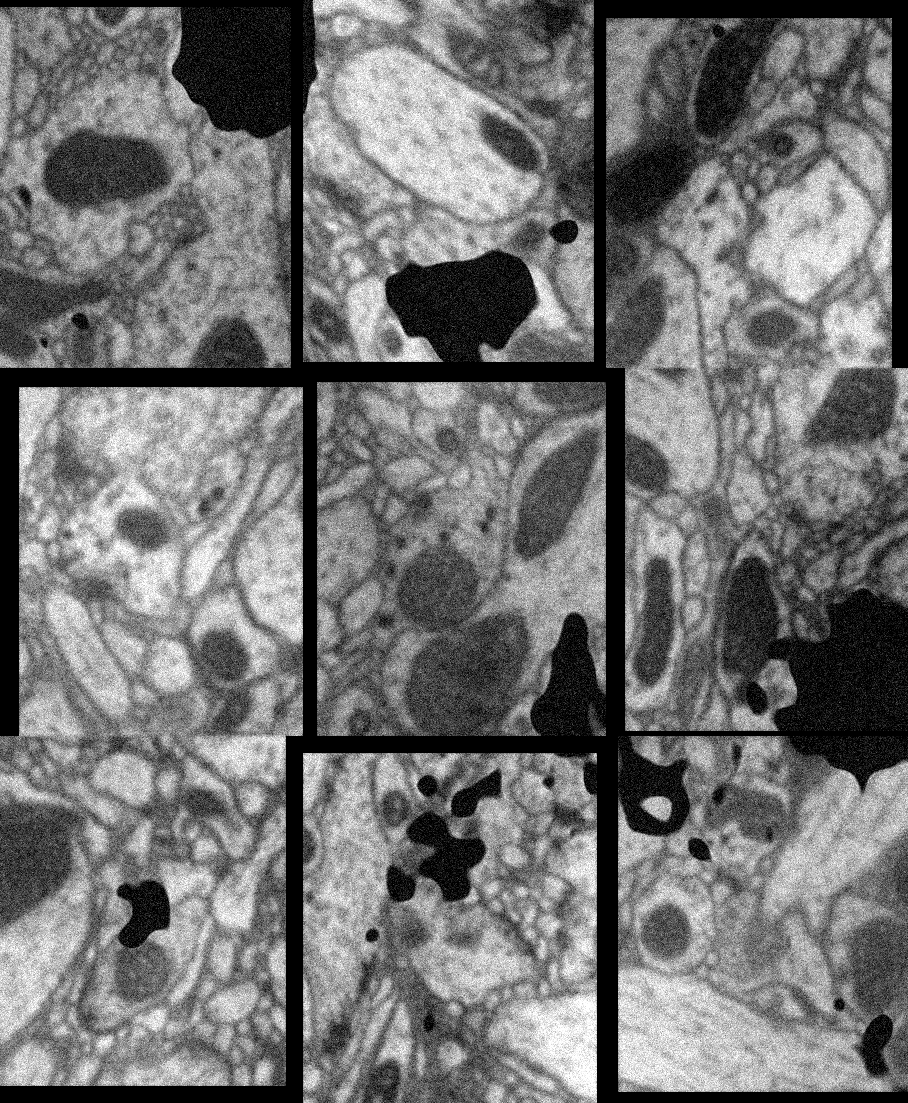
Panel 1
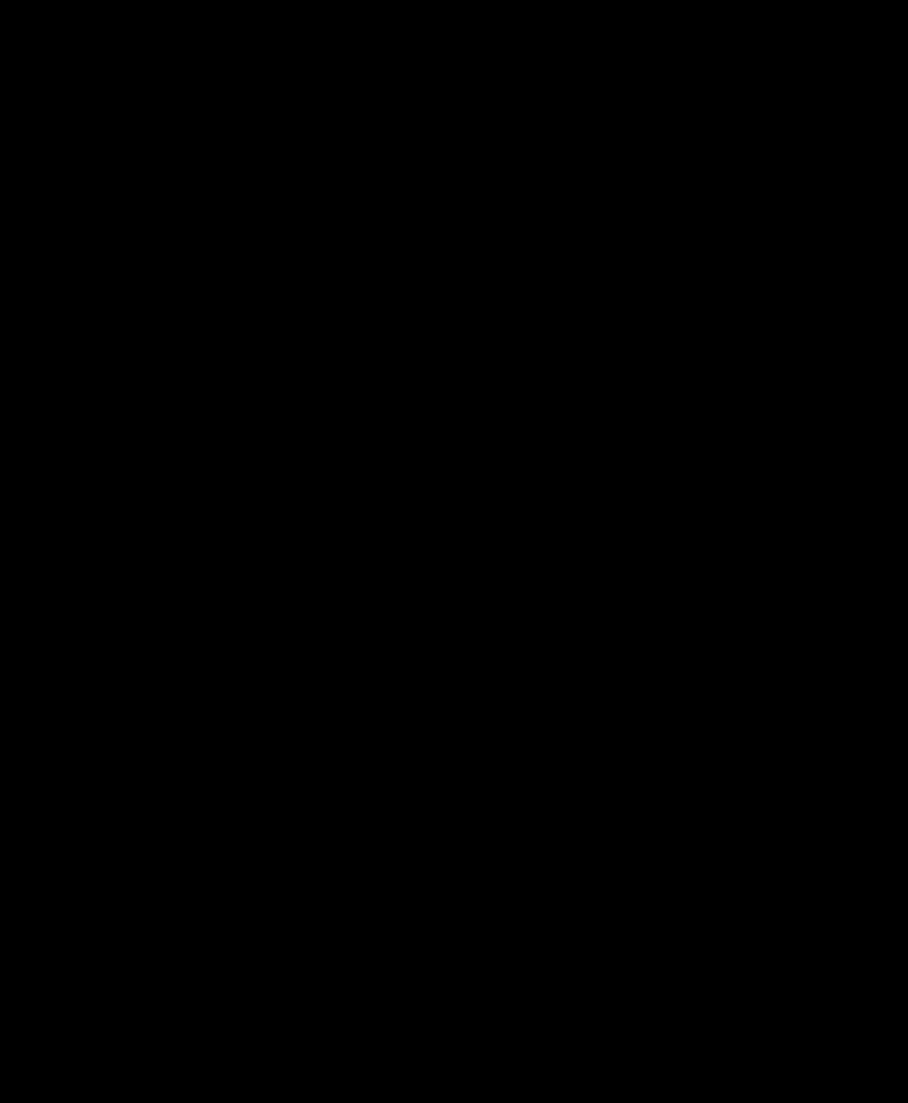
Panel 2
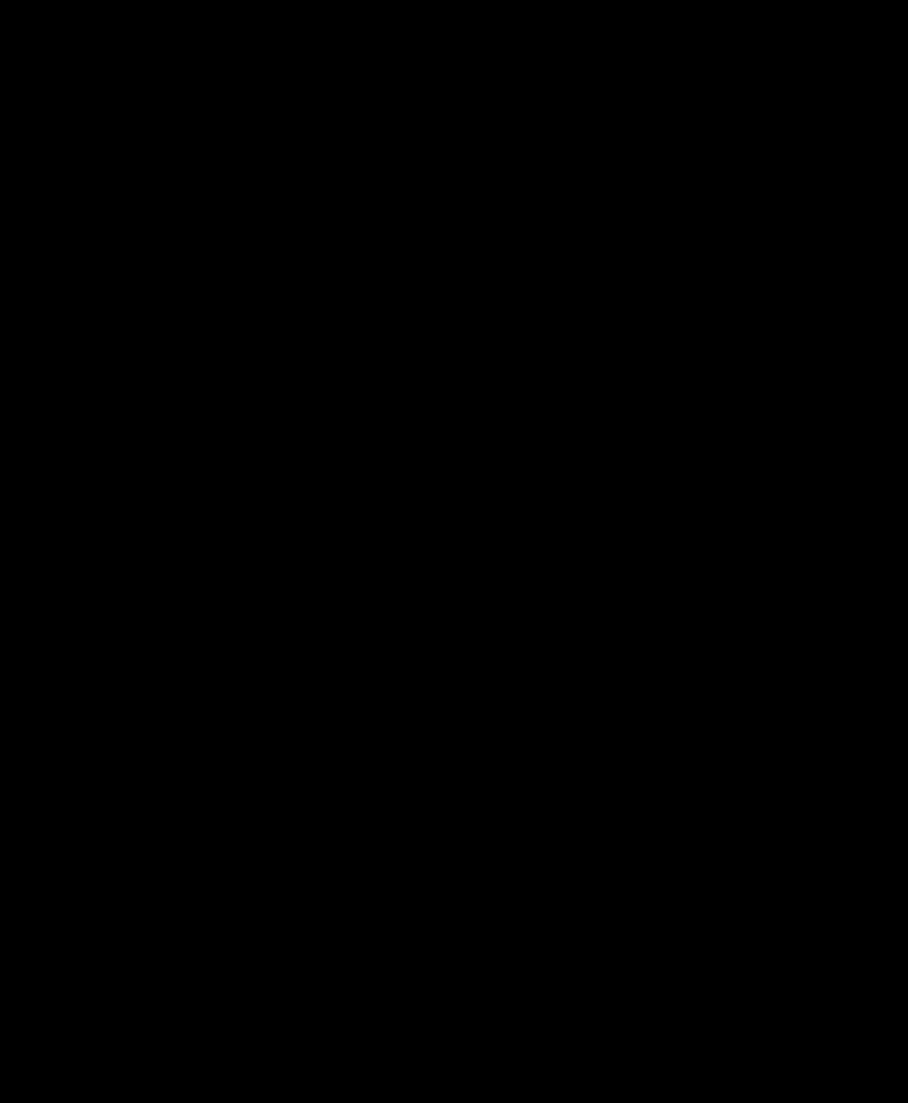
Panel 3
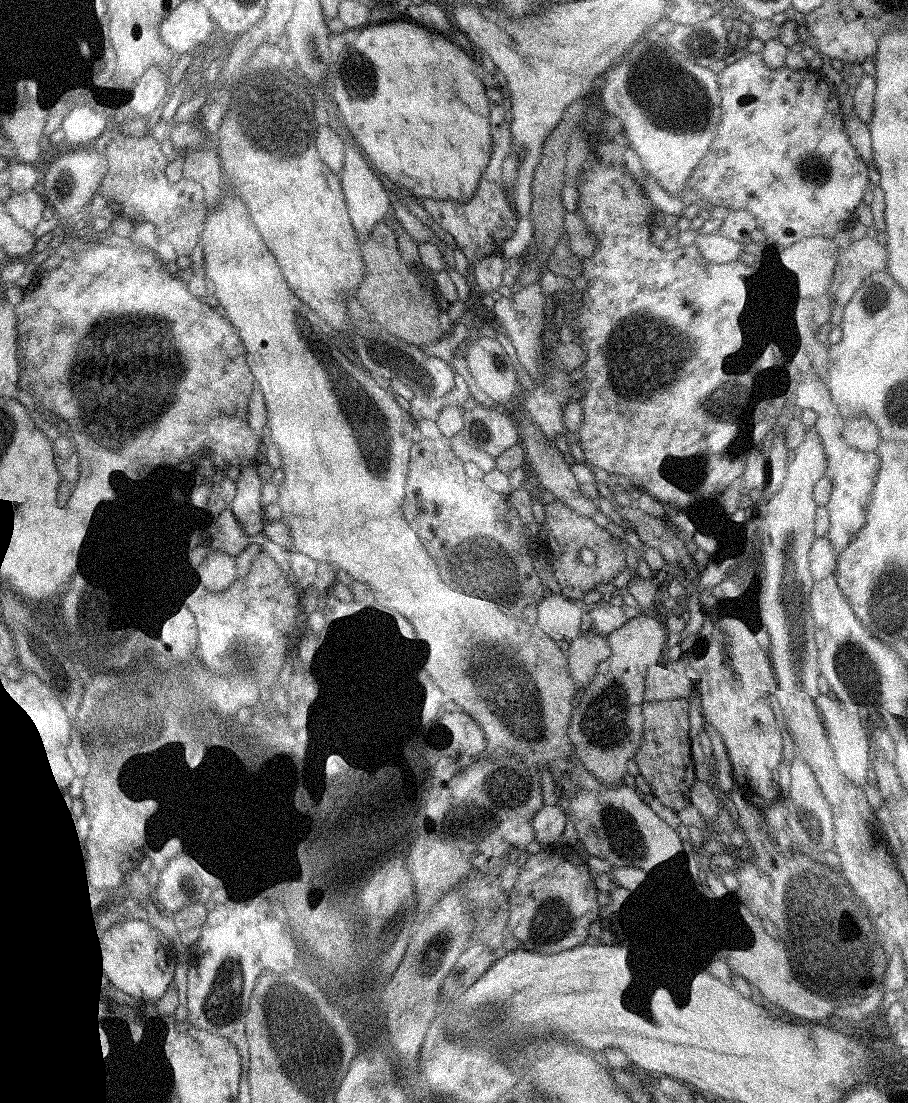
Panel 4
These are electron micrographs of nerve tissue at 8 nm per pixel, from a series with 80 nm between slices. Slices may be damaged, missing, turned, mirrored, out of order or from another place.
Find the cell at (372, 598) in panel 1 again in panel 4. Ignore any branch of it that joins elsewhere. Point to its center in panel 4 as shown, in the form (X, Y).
(560, 618)

